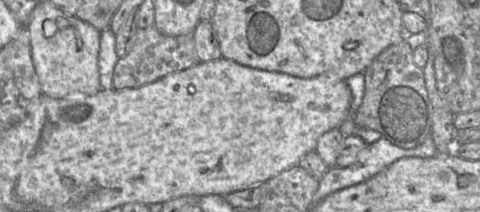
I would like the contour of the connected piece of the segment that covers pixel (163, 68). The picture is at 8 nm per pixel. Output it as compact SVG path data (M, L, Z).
M155 25L139 28L130 51L119 58L113 74L113 89L137 88L152 83L167 74L179 72L201 62L198 58L193 34L168 36L162 34Z

